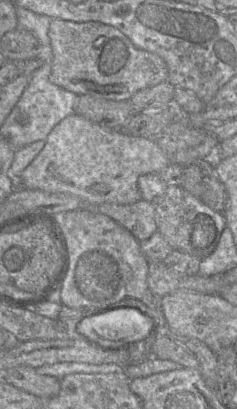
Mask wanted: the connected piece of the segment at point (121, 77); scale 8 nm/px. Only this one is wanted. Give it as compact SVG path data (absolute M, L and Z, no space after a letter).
M54 18L48 30L52 47L51 83L76 93L107 100L131 100L140 90L168 79L168 67L157 54L139 49L117 28L100 22L72 22Z

